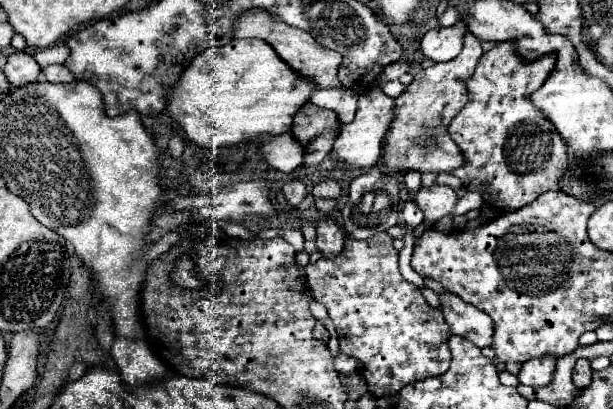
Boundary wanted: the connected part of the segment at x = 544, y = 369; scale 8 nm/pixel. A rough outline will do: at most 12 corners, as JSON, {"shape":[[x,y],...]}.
{"shape":[[530,358],[518,380],[532,388],[552,382],[556,358]]}

